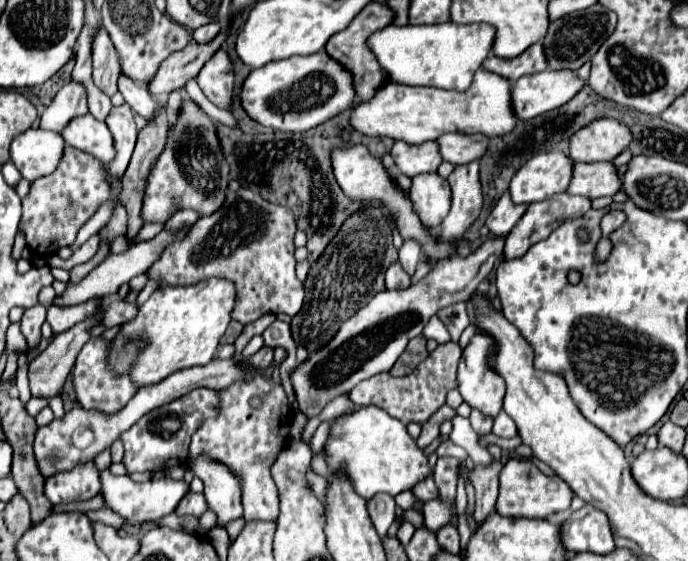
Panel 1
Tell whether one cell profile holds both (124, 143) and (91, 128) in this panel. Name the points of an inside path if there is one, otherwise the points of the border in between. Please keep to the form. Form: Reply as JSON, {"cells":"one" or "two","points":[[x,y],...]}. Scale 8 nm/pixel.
{"cells":"two","points":[[105,122],[109,131],[113,134],[116,149],[116,157],[115,160],[112,160],[109,170],[112,176],[119,178]]}

